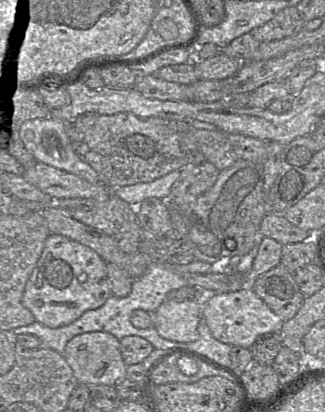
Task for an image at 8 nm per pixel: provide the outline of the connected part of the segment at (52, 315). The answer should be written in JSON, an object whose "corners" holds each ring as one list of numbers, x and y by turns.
{"corners":[[51,234,42,254,26,282,22,304,34,315,35,321,49,328,58,328,77,320,84,312,101,307,112,296,106,262,93,249,62,235]]}

